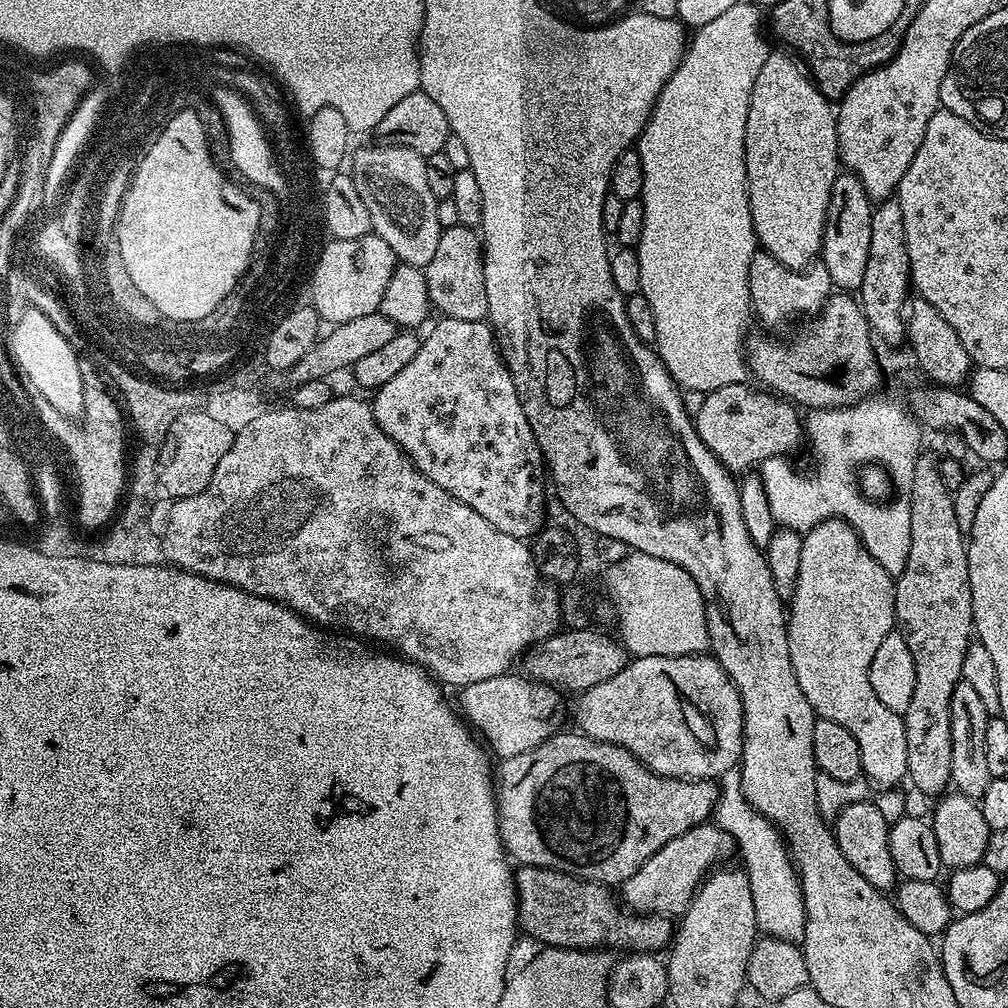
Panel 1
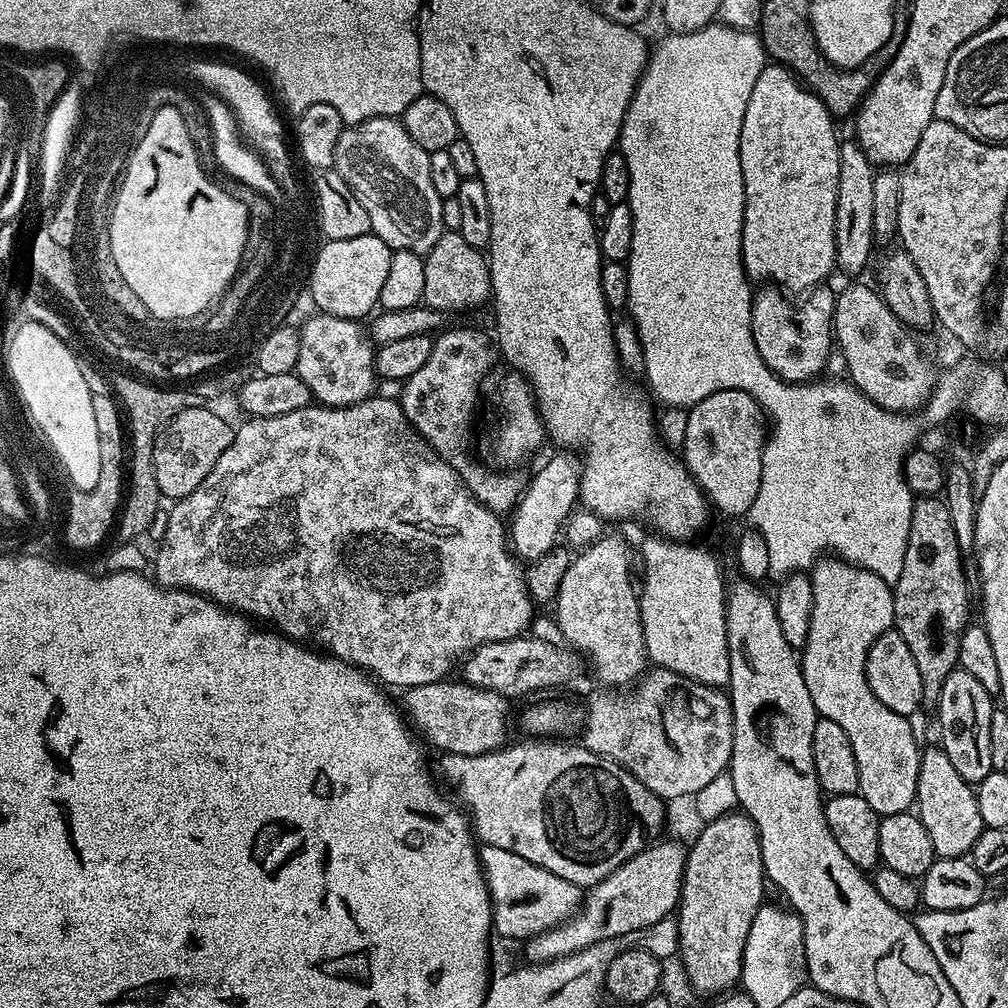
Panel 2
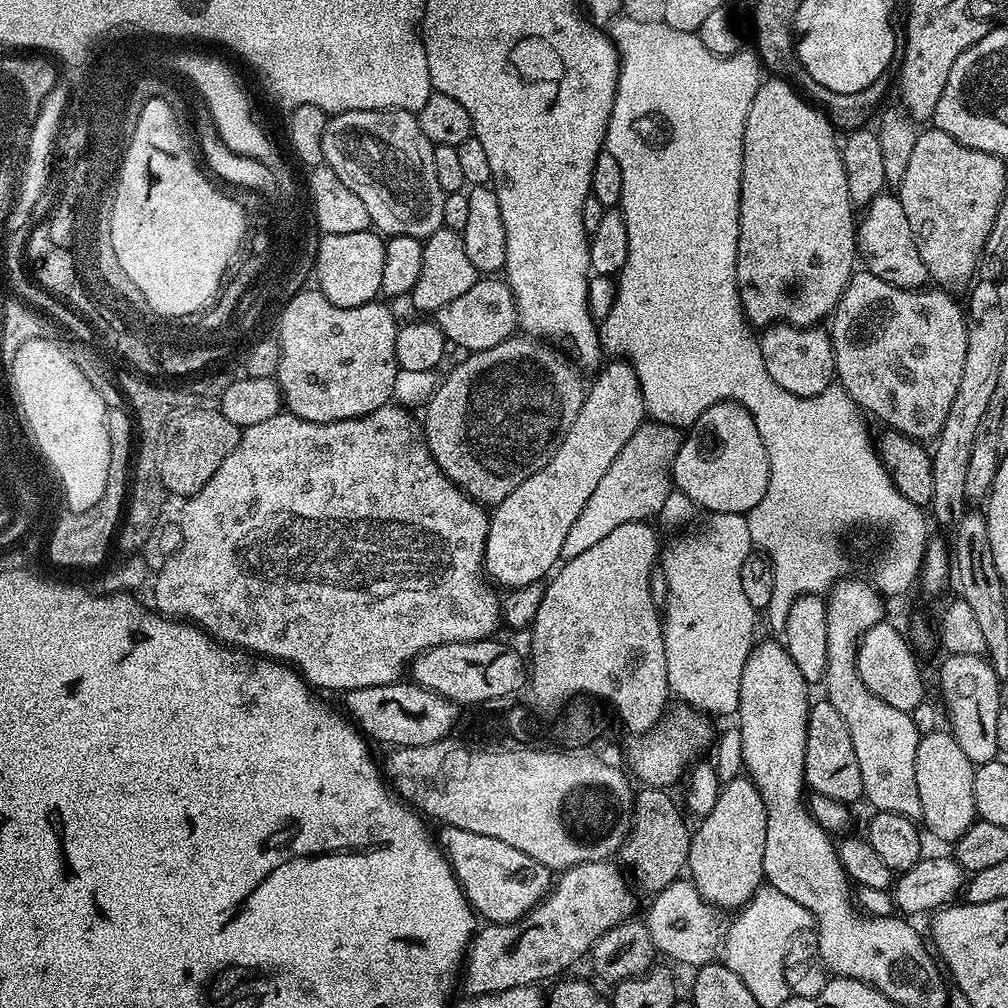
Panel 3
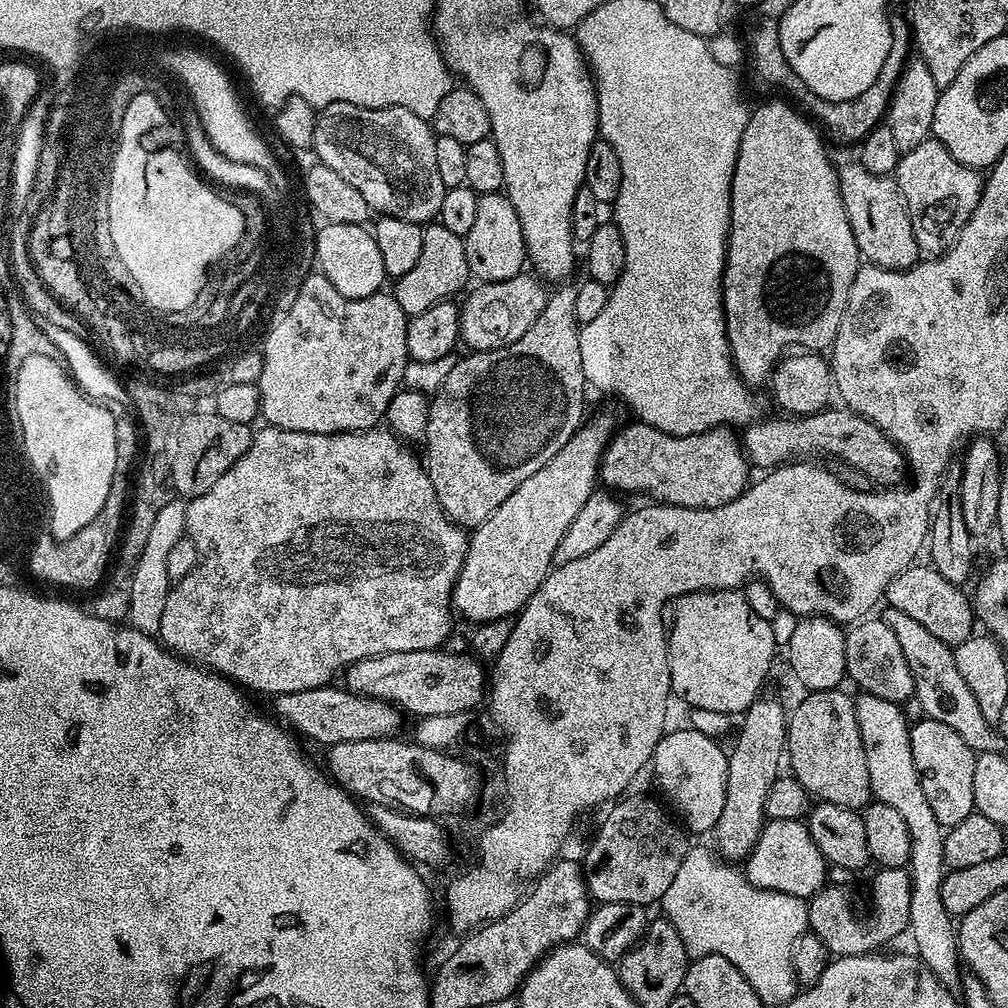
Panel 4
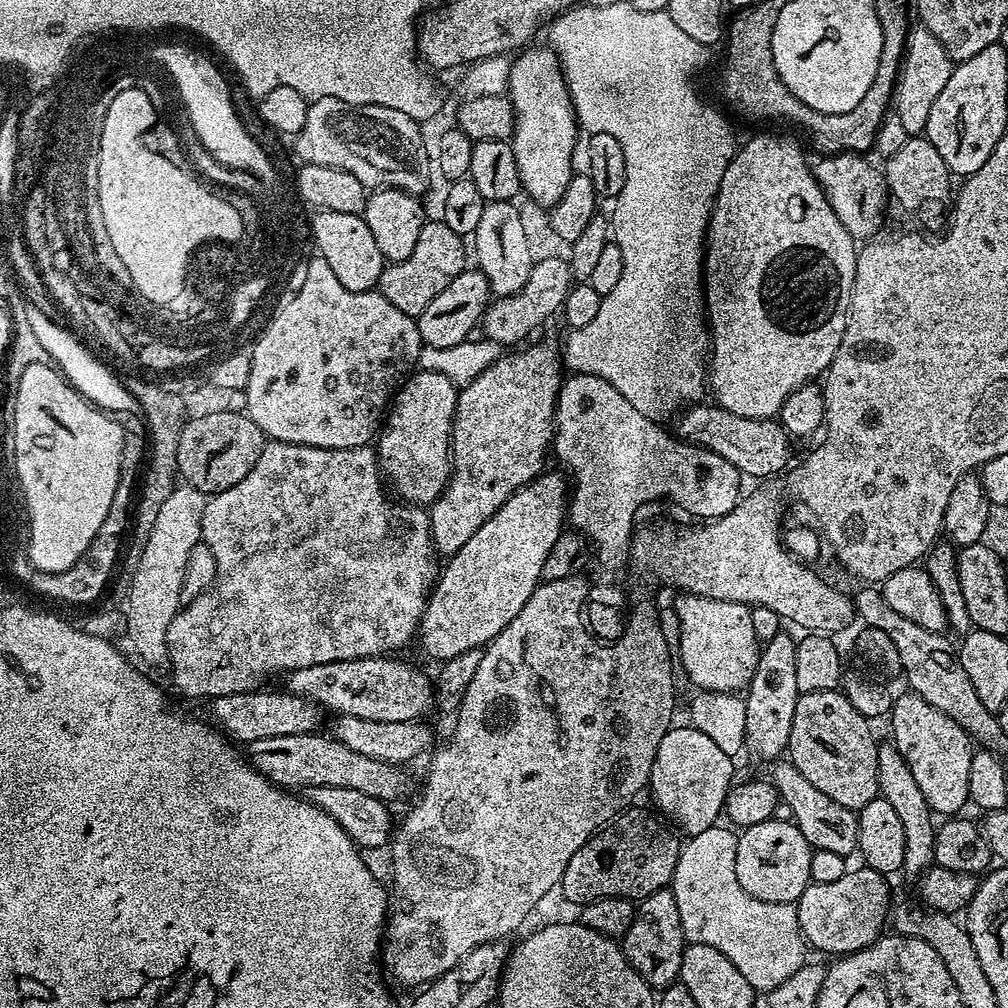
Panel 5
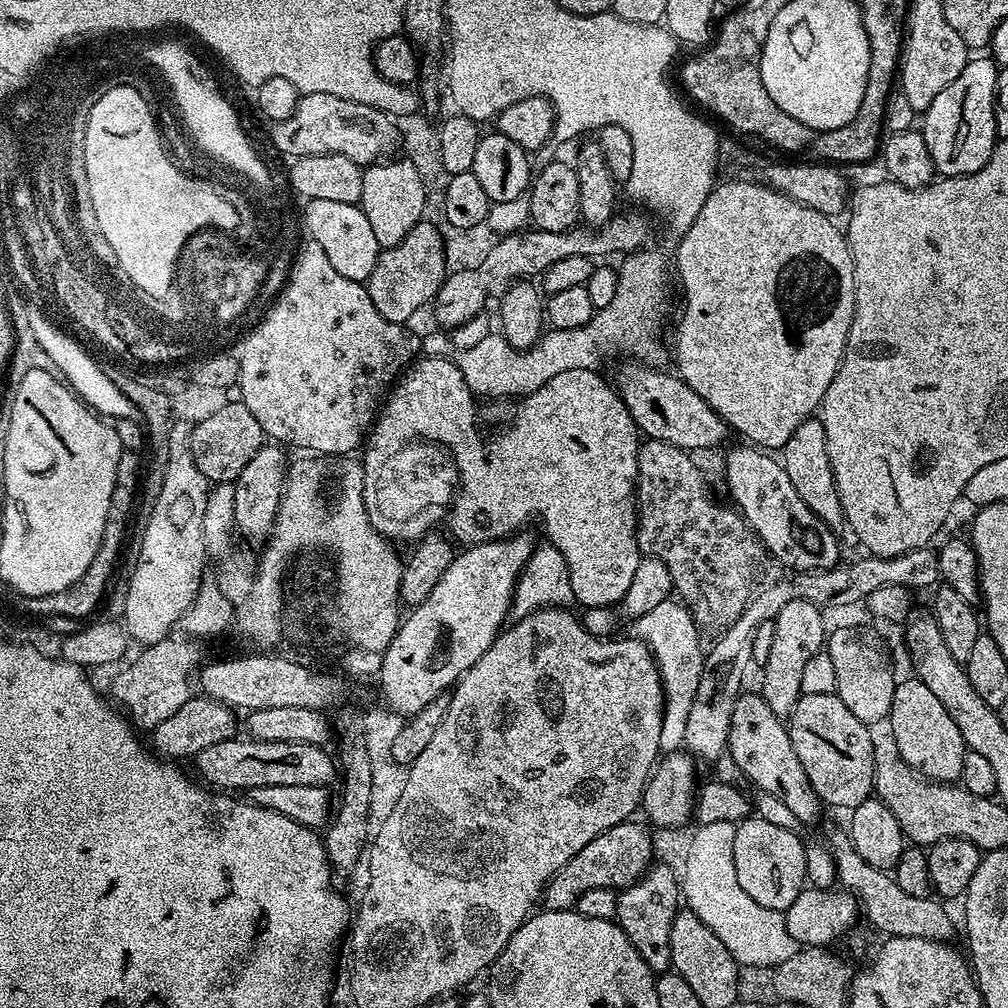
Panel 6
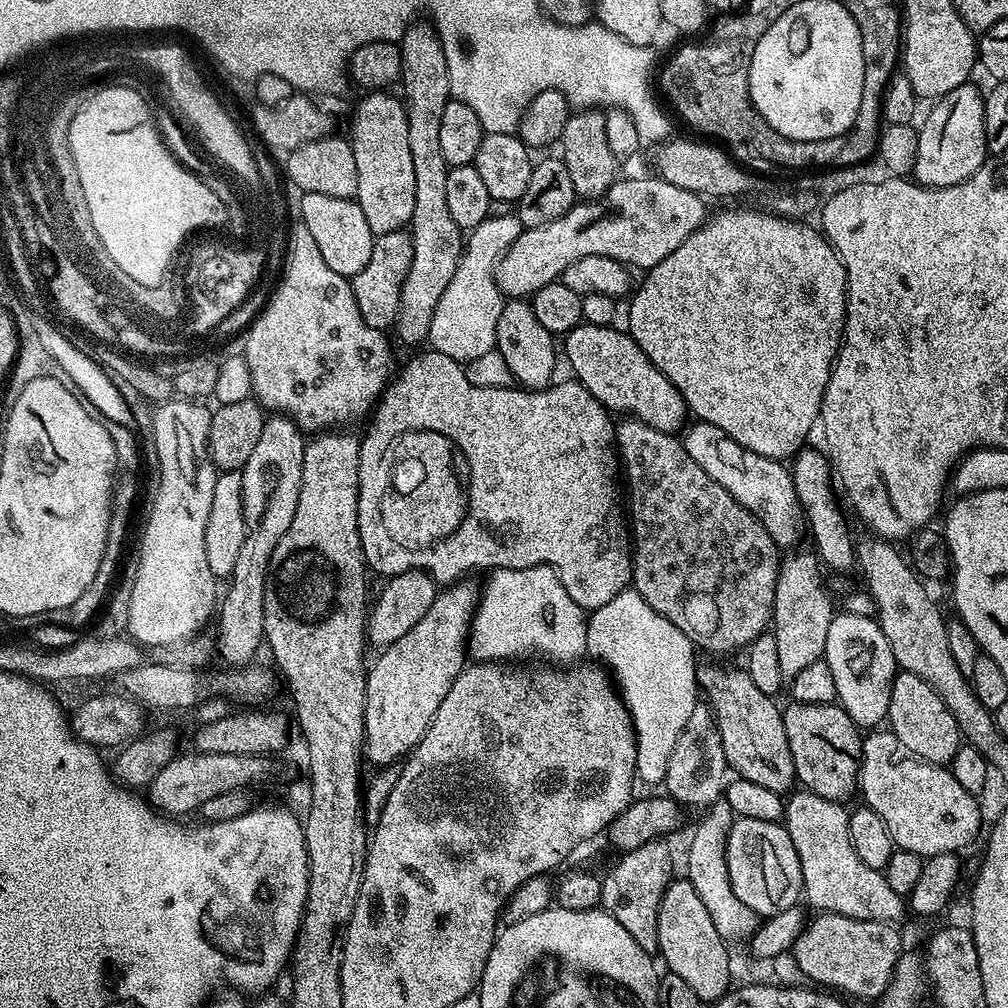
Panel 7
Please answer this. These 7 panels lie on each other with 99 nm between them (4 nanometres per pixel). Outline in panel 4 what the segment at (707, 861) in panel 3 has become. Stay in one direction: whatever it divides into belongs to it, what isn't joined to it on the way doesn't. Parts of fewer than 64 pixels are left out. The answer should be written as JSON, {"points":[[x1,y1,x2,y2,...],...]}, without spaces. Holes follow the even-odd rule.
{"points":[[767,694,761,695,742,713,736,745,727,753,729,774,726,779,725,806,714,829,715,851,725,861,747,861,752,847,758,842,766,823,764,807,770,786,782,772,782,757,788,742,788,717,786,708,784,712,783,706]]}

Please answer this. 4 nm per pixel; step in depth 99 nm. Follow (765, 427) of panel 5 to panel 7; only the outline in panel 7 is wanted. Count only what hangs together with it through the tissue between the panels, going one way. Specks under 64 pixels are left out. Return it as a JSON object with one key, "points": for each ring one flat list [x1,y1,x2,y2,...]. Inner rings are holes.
{"points":[[581,322,563,337,562,356,563,359,564,356,568,359,568,364,574,372,573,377,610,412,626,411,624,413,629,417,646,422,656,430,679,433,688,418,687,404,681,392,650,362,650,358,646,358,642,346,638,346,638,342,634,342,634,338,628,335,627,331,620,329,619,332,618,329,616,326,594,326]]}

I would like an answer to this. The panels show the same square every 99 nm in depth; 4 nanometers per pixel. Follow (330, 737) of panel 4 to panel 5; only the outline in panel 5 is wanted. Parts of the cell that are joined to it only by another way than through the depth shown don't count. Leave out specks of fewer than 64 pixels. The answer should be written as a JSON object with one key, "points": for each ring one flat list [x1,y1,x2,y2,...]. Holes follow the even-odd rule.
{"points":[[257,690,215,697,211,701,212,716,216,719,215,727,223,732,225,737,233,741,241,740,241,745,244,746,262,738,282,738,286,734,306,734,315,732,321,727,319,724,323,722,324,716,326,717,326,712,313,700,295,696,287,690,264,691]]}

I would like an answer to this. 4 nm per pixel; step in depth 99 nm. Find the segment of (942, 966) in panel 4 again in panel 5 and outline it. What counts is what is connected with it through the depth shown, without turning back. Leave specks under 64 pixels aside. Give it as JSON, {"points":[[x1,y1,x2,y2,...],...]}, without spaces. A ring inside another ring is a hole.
{"points":[[891,743,879,745,878,754,878,786,879,795,898,813,902,822,902,831,906,834,906,858,902,869,903,875,919,878,924,871,933,867,934,842,936,841,937,821,934,819,932,807,922,798,922,790,918,790,918,782,914,782,914,774,910,774,910,766,902,758,902,754]]}

